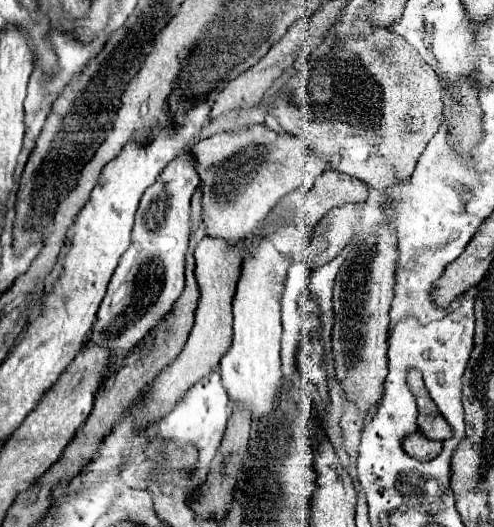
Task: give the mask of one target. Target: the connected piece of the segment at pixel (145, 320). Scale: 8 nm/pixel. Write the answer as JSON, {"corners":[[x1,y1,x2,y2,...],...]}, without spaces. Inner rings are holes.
{"corners":[[188,147,158,175,156,183,144,191,136,211,132,243,122,253,118,267,114,269,88,337,88,345,108,349,108,363,126,355,160,321,164,321,170,315,174,301,182,293,186,267,184,257,192,229,188,209,196,187,198,175,194,175,194,159]]}

